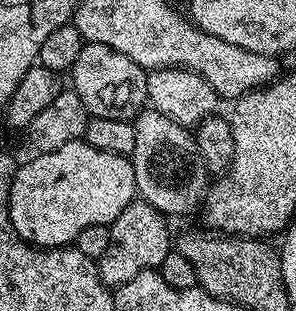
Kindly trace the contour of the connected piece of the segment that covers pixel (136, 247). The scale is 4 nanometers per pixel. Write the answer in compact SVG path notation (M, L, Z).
M135 201L127 205L124 213L120 213L120 217L116 217L116 221L109 224L108 250L104 252L104 257L96 260L102 282L111 289L117 289L132 281L141 271L155 270L172 250L172 235L170 239L166 223L167 216L151 203Z

